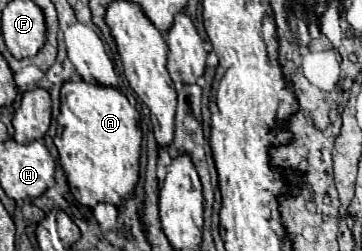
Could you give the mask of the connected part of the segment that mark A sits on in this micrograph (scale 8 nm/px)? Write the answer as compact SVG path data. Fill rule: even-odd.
M82 79L68 81L62 87L62 105L58 115L54 145L60 153L62 169L68 177L72 195L84 207L110 203L120 207L134 195L140 169L140 115L130 101L112 87L90 85Z

